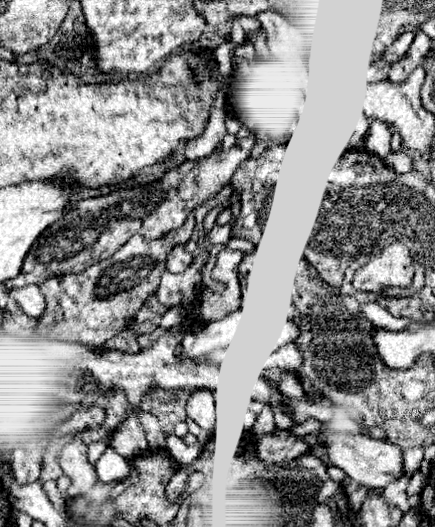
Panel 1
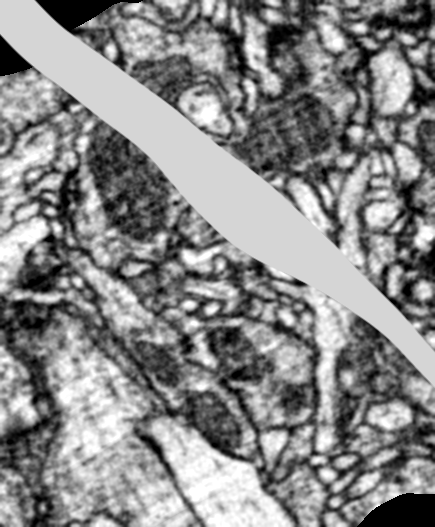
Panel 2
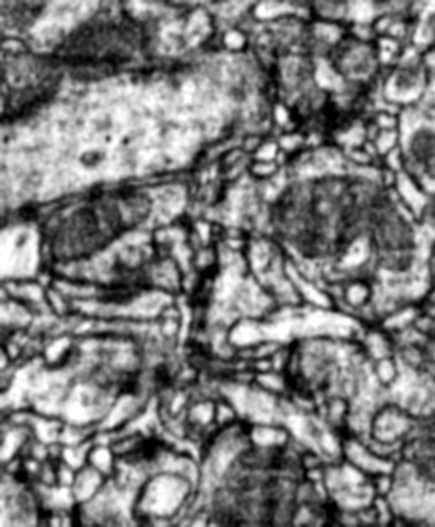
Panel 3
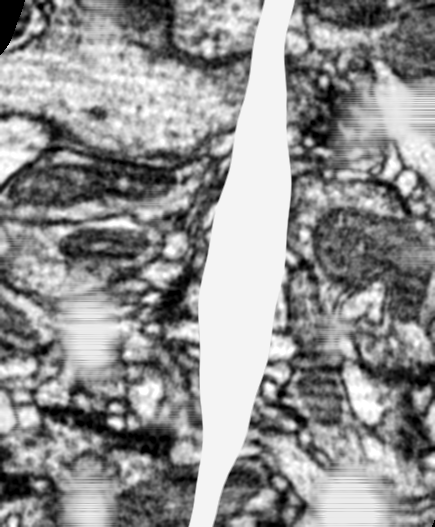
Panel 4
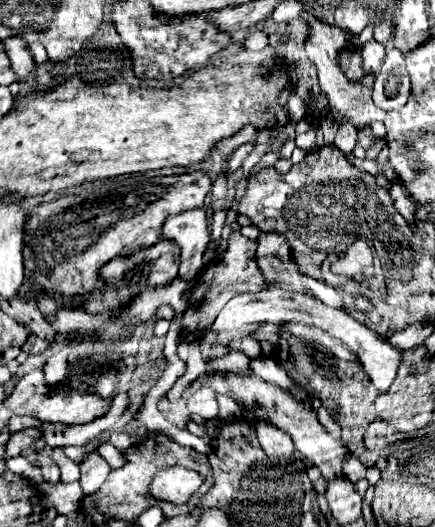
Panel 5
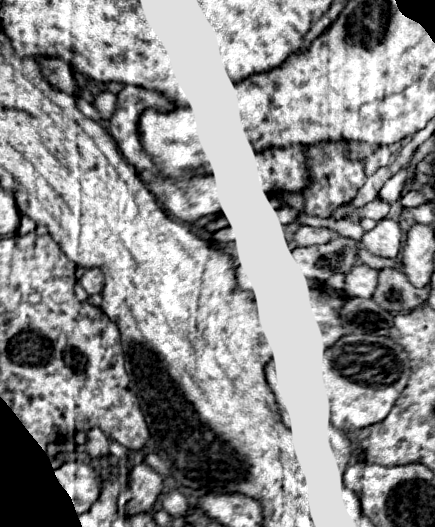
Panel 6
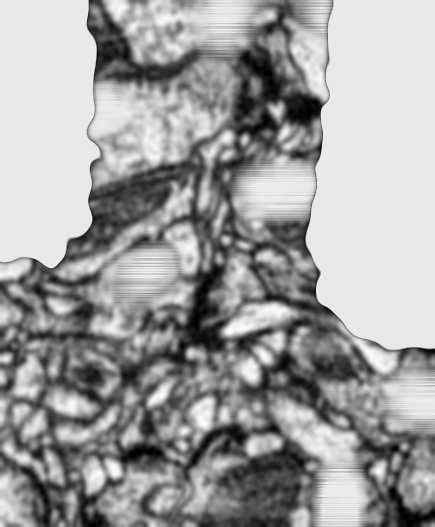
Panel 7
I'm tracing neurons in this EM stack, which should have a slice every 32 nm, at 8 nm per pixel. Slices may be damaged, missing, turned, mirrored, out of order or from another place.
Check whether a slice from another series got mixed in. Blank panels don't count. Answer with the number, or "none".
6

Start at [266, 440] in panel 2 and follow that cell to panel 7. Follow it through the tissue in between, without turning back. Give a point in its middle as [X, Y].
[62, 307]

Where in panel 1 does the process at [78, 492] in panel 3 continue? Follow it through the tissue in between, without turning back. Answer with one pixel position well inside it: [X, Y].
[75, 467]

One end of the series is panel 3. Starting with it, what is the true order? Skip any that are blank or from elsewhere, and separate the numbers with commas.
3, 5, 7, 4, 1, 2

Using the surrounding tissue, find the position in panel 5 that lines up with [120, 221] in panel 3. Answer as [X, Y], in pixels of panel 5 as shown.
[117, 211]

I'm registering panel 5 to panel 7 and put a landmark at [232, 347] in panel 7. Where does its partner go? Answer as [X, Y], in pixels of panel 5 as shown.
[221, 342]

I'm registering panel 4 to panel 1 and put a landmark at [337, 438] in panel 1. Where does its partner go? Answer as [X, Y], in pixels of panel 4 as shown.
[295, 454]

